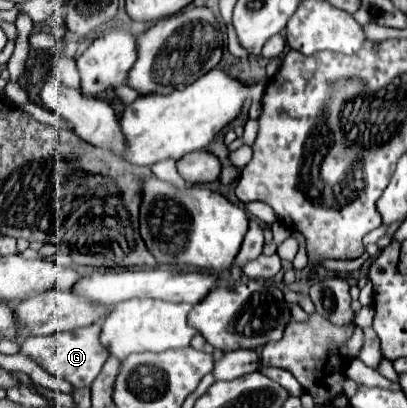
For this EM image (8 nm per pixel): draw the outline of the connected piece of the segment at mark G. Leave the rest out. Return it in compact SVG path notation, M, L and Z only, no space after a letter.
M94 323L90 327L74 329L74 331L46 335L46 337L28 337L22 343L20 353L34 359L50 375L56 375L56 377L68 381L72 387L92 385L92 381L98 377L102 365L106 363L106 359L110 355L106 351L106 347L100 343L100 325L98 323Z

